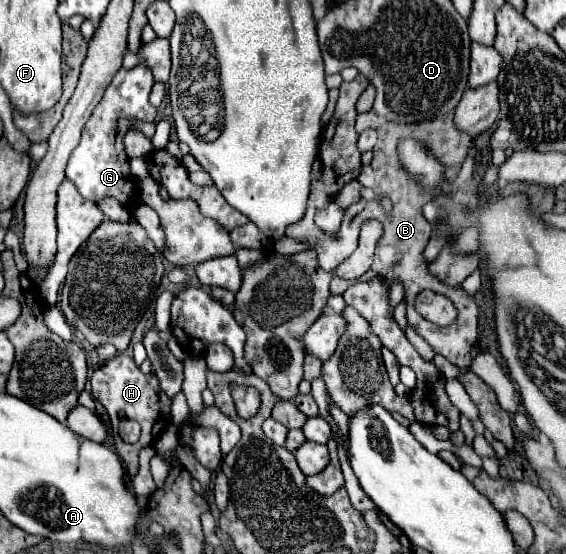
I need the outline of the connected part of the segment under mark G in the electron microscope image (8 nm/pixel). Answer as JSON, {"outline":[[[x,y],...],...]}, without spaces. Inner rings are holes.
{"outline":[[[138,66],[136,72],[120,68],[108,84],[104,98],[86,122],[80,144],[72,152],[66,168],[66,176],[76,184],[84,198],[94,202],[116,198],[124,206],[132,206],[138,200],[138,184],[136,178],[130,174],[130,160],[124,150],[124,134],[134,122],[154,122],[156,108],[148,102],[152,86],[152,72],[144,66]]]}

